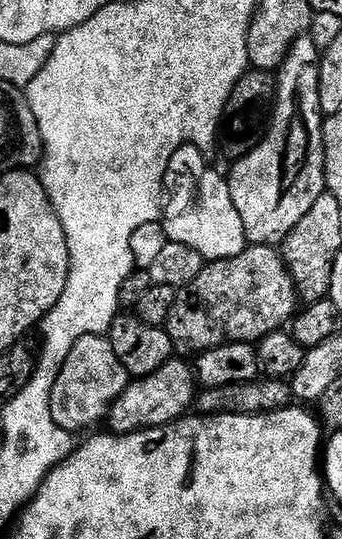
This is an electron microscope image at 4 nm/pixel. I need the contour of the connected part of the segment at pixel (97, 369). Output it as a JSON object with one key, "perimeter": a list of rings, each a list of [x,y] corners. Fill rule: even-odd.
{"perimeter":[[[106,336],[83,337],[69,351],[69,359],[61,367],[51,392],[51,410],[57,427],[68,433],[78,434],[78,429],[102,422],[111,412],[111,404],[127,390],[129,375],[117,359],[110,340]]]}

